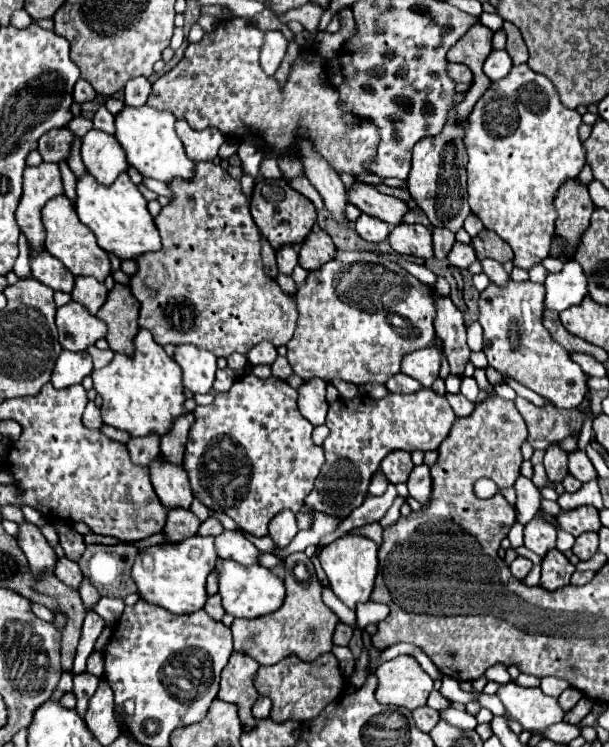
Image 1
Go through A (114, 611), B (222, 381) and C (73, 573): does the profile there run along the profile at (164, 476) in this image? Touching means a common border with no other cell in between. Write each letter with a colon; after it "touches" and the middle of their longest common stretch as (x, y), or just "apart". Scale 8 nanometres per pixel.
A: apart
B: apart
C: apart

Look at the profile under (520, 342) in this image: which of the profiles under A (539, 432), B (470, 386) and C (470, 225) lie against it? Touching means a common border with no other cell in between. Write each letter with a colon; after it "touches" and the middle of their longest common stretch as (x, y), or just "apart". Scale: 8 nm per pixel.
A: touches (560, 408)
B: apart
C: apart

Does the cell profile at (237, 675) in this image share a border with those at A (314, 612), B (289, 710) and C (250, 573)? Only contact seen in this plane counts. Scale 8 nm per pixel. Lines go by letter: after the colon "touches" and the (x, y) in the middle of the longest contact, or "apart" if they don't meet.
A: touches (247, 655)
B: touches (254, 681)
C: apart

